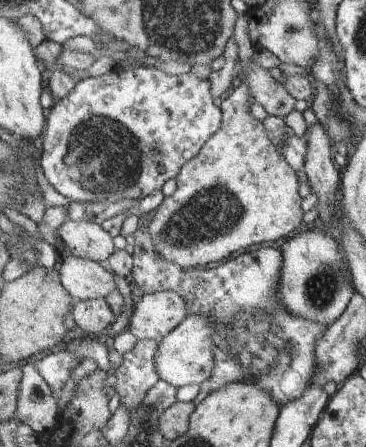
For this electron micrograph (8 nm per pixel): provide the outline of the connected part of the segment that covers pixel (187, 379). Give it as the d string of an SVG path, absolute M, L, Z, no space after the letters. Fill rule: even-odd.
M188 316L184 321L159 340L156 368L161 380L179 389L188 385L201 386L212 378L216 369L215 340L219 335L219 326L207 316Z

